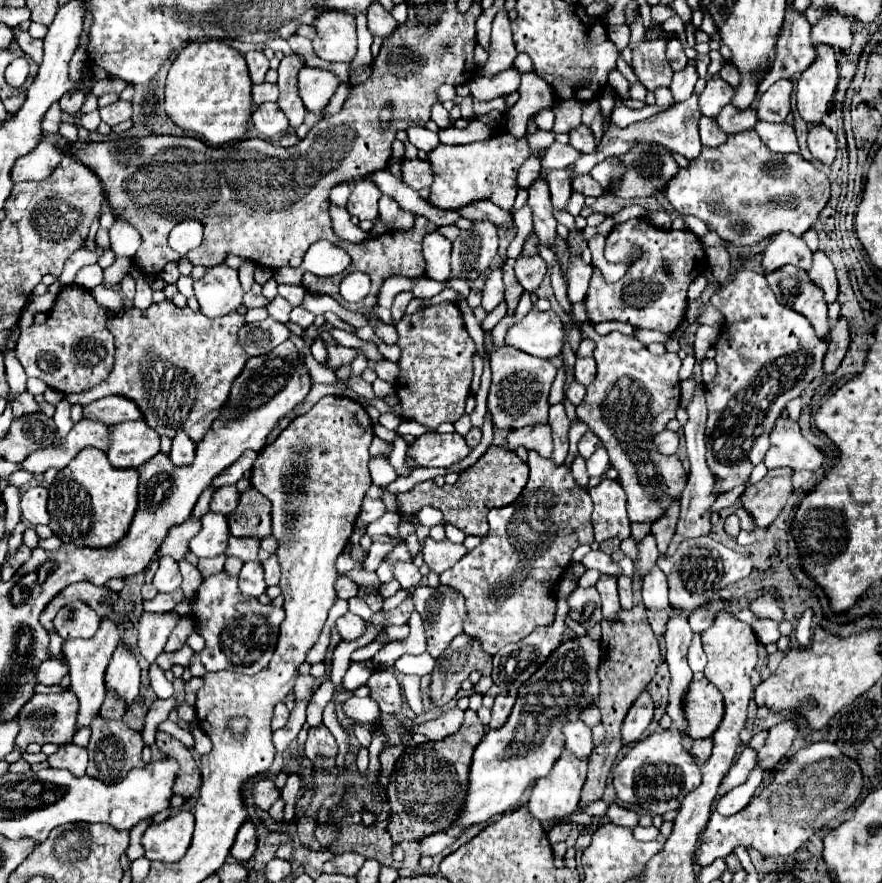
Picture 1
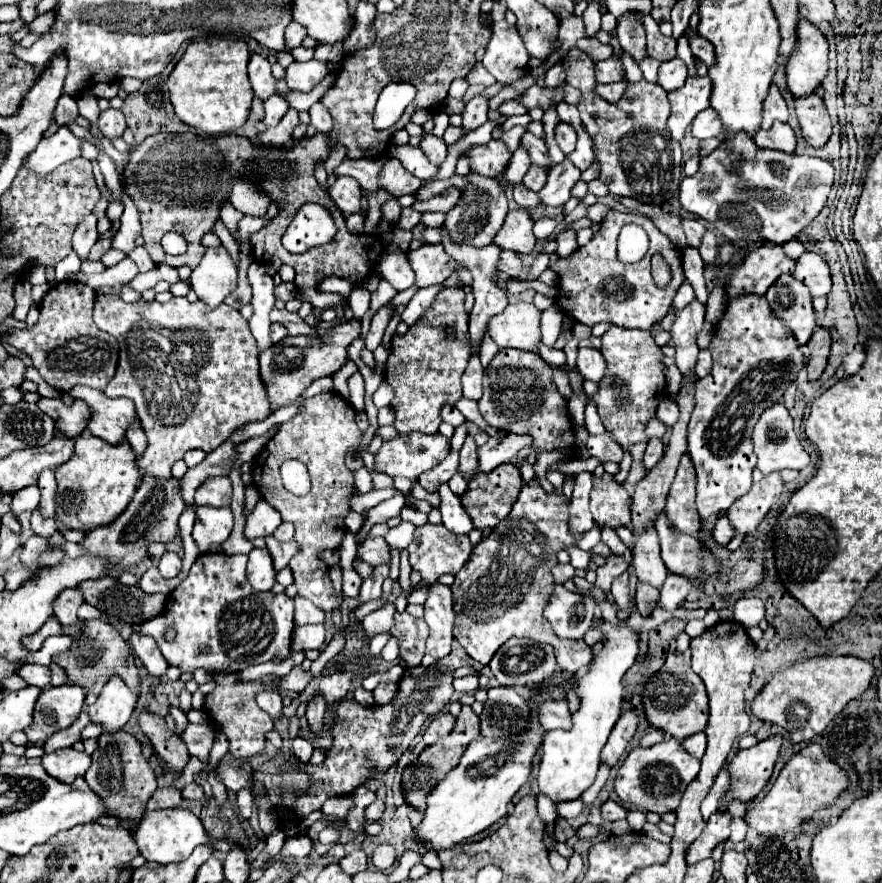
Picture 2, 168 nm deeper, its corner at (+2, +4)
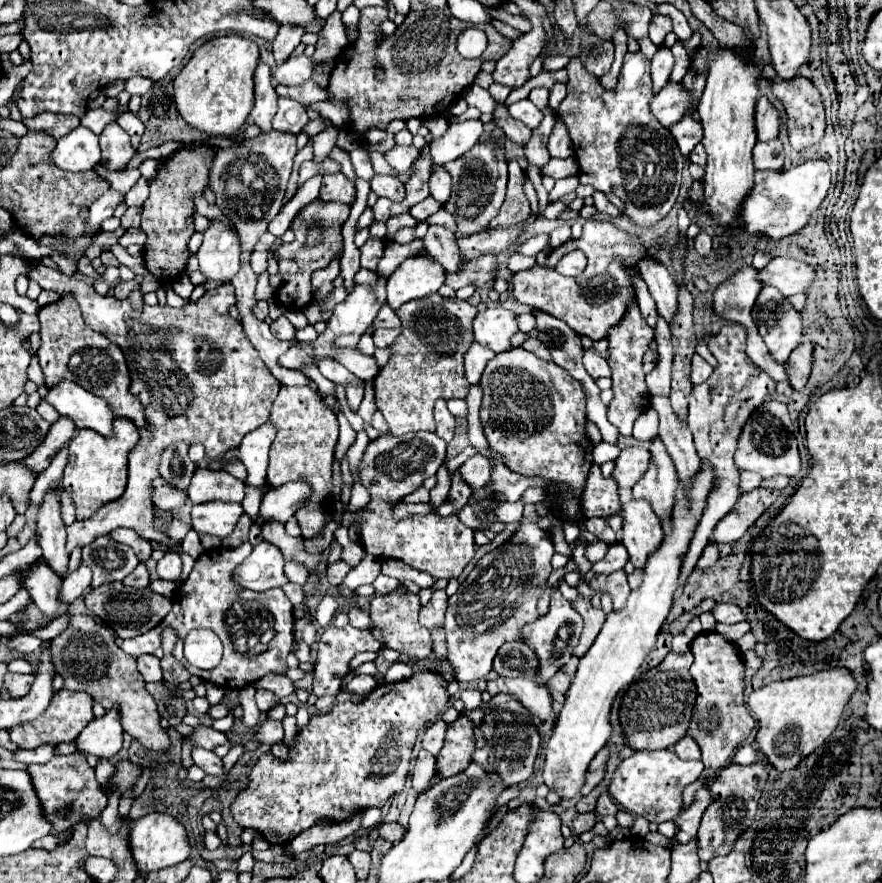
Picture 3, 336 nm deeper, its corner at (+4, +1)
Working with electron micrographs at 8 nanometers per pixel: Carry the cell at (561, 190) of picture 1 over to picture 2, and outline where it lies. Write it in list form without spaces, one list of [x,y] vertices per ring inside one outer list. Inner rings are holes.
[[[526,131],[522,137],[522,145],[530,151],[530,157],[538,167],[550,171],[550,153],[548,153],[548,147],[542,139],[538,139],[530,131]]]

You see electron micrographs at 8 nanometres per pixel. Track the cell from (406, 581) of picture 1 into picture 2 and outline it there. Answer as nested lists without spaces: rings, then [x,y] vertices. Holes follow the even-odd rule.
[[[368,537],[364,543],[362,543],[362,547],[360,547],[360,551],[358,551],[358,555],[360,555],[360,559],[364,559],[366,563],[370,563],[372,567],[378,567],[378,565],[382,565],[382,563],[388,563],[390,565],[390,549],[388,549],[388,543],[386,543],[386,539],[384,537]]]

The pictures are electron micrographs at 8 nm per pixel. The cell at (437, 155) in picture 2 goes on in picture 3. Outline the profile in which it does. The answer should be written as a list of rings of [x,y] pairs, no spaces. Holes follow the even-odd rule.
[[[442,166],[436,168],[436,172],[430,178],[430,196],[440,202],[442,206],[448,202],[450,198],[450,176],[446,174],[446,170],[442,170]]]

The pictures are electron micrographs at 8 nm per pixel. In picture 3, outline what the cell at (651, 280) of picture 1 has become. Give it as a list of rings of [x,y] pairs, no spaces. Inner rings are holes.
[[[588,220],[580,238],[568,240],[566,244],[550,250],[544,266],[534,264],[528,270],[516,272],[512,276],[512,294],[520,304],[564,320],[576,334],[588,336],[590,340],[602,340],[608,334],[610,326],[622,320],[626,302],[634,298],[630,268],[634,268],[644,256],[646,250],[640,246],[638,238],[630,238],[628,234],[620,232],[612,222]],[[576,248],[580,248],[588,256],[588,266],[580,276],[566,278],[558,274],[554,266],[564,254]]]

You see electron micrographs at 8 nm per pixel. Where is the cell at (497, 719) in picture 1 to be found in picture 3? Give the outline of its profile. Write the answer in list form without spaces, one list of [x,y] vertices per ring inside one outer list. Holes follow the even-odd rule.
[[[498,694],[480,708],[462,710],[460,714],[474,724],[476,750],[472,754],[472,762],[482,766],[488,774],[498,774],[504,788],[522,784],[532,776],[534,760],[540,748],[540,734],[536,730],[532,714],[514,696]]]

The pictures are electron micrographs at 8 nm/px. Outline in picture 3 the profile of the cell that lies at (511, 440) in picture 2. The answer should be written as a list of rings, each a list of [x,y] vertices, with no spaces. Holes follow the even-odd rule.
[[[476,454],[472,458],[468,458],[462,466],[460,466],[460,476],[462,480],[472,488],[472,490],[478,490],[478,488],[484,488],[488,482],[490,482],[490,462]]]

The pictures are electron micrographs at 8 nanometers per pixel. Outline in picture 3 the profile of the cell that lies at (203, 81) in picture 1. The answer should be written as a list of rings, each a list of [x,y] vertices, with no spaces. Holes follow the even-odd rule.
[[[220,36],[206,44],[202,44],[190,58],[190,62],[182,68],[182,72],[174,78],[174,100],[180,116],[194,128],[212,134],[212,136],[234,136],[246,122],[252,106],[254,106],[254,70],[258,66],[258,44],[252,38],[244,36]]]

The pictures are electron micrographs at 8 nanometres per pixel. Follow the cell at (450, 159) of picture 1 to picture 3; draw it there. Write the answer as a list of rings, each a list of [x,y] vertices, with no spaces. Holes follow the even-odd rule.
[[[396,146],[390,152],[386,152],[384,158],[394,170],[406,172],[410,168],[410,164],[418,158],[418,150],[414,146]]]

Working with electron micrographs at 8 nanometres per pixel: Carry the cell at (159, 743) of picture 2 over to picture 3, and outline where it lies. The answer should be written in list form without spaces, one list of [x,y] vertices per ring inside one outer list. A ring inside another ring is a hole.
[[[74,614],[68,622],[68,628],[52,640],[52,658],[58,674],[64,678],[66,690],[88,692],[106,710],[116,706],[120,724],[132,738],[142,742],[152,752],[168,750],[170,738],[166,730],[160,728],[156,702],[144,688],[144,678],[136,670],[136,660],[128,654],[122,654],[114,632],[104,622],[88,614]]]

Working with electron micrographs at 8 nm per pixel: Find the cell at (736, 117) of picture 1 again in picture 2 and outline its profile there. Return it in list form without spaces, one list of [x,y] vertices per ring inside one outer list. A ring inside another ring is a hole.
[[[712,107],[700,111],[700,115],[696,115],[694,123],[692,123],[692,135],[696,139],[708,139],[708,137],[722,137],[724,135],[724,125],[720,121],[720,117],[716,115],[716,111]]]

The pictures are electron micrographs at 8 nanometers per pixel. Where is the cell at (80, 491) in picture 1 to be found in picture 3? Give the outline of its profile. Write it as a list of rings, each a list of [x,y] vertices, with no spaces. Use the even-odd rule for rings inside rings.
[[[114,418],[110,436],[102,436],[94,430],[78,430],[68,446],[70,456],[62,478],[62,488],[72,496],[76,504],[78,520],[90,518],[106,502],[112,502],[124,494],[128,478],[128,454],[138,444],[138,440],[140,432],[130,418]]]

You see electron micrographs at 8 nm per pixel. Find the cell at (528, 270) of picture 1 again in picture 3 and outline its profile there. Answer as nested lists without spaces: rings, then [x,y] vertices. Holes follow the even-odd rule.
[[[482,256],[482,258],[470,260],[470,262],[462,262],[460,270],[454,274],[448,272],[444,284],[452,286],[454,290],[468,286],[468,284],[474,284],[476,288],[480,288],[488,280],[494,280],[494,278],[496,278],[496,258]]]

